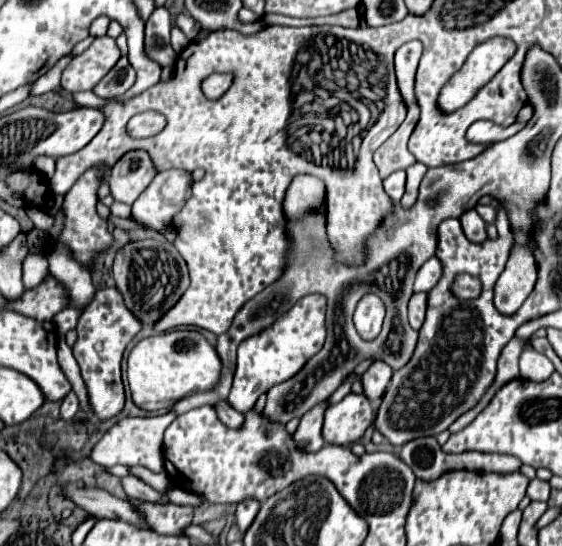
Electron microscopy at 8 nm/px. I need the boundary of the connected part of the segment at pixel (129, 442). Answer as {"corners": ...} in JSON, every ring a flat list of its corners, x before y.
{"corners":[[169,411,165,415,157,415,157,417,127,417,117,421,101,439,99,443,93,447,89,459,101,467,113,467,113,465,141,465,147,467,155,473,163,471,163,449,161,449,161,441,163,441,163,431,175,421,175,411]]}

